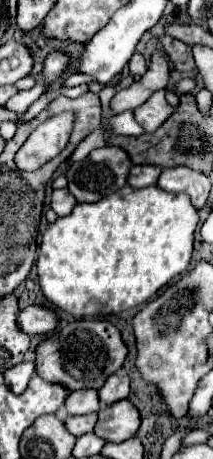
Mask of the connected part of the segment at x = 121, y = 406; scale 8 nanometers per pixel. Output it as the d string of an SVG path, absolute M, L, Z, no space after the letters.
M129 400L115 402L113 406L105 406L99 412L99 420L95 426L97 436L105 442L123 442L139 430L139 412Z

